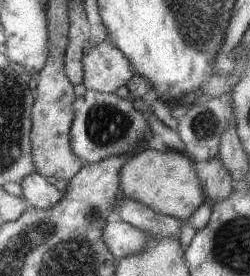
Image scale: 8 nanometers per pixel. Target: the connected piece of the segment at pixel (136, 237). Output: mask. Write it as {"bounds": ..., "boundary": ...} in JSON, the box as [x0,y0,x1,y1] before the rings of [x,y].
{"bounds":[103,221,147,260],"boundary":[[[122,221],[107,222],[103,238],[117,260],[139,254],[147,244],[147,235],[141,229]]]}

